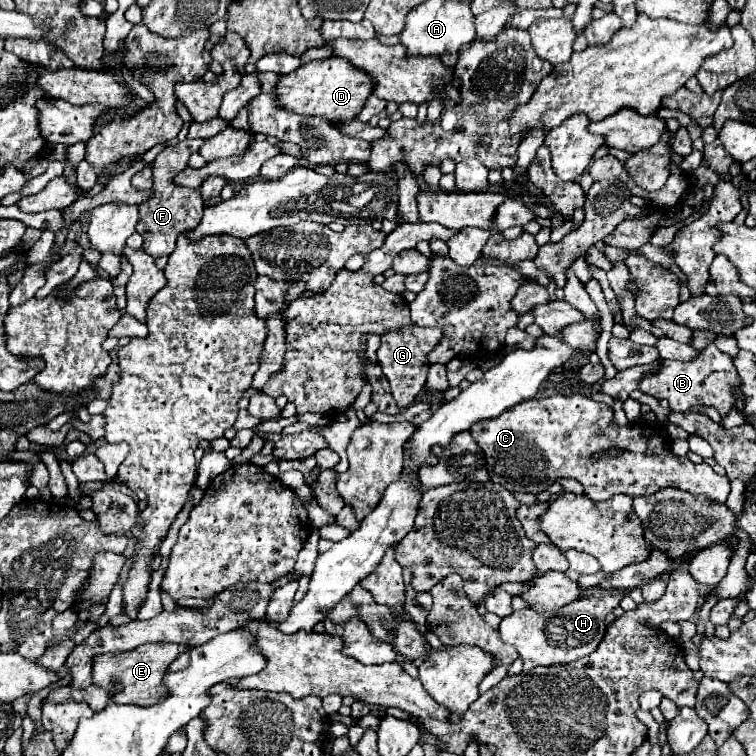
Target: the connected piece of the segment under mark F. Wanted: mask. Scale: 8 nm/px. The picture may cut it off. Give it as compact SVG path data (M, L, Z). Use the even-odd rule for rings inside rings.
M184 139L176 145L168 145L164 151L160 151L156 155L156 159L152 161L152 173L154 173L154 187L152 187L152 197L144 203L138 205L140 211L140 219L136 225L136 231L144 237L144 245L142 249L146 253L150 253L152 257L162 257L162 255L170 255L174 251L176 245L176 237L186 231L192 229L194 225L198 225L198 221L202 219L202 209L204 209L204 201L200 197L198 189L188 189L188 187L180 187L174 183L174 177L184 171L188 167L188 157L192 153L196 153L200 149L204 141L202 139Z

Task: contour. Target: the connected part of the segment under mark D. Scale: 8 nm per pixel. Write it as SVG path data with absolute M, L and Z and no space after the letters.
M342 57L310 61L298 67L294 73L280 77L280 81L274 87L278 107L310 117L326 117L328 121L336 121L336 123L354 119L362 111L370 93L372 93L372 79L364 71L354 69Z

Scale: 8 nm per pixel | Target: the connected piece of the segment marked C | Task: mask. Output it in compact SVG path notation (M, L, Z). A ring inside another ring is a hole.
M554 395L546 399L528 399L514 407L510 407L506 413L492 417L490 421L478 421L470 427L470 435L474 441L482 447L486 455L486 467L492 483L506 487L508 491L524 491L524 493L540 493L548 485L552 485L560 477L572 477L582 483L584 493L592 501L606 501L616 493L624 493L630 497L638 495L652 495L658 489L664 487L676 487L682 491L688 491L692 495L704 495L710 501L726 503L726 497L730 493L728 477L720 477L714 473L714 469L706 463L694 465L688 457L676 457L670 451L670 439L664 433L662 427L648 427L642 423L630 423L622 429L610 429L608 423L612 421L614 413L608 405L598 403L586 395ZM606 447L622 447L626 449L620 457L604 457L598 461L592 461L592 453L606 449Z

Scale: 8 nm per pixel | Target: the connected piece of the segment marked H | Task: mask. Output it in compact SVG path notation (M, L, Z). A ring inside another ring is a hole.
M610 593L592 595L592 597L572 601L570 605L564 605L562 609L554 613L538 613L534 609L514 611L512 615L502 619L498 633L504 643L510 643L516 647L518 655L524 661L524 671L530 671L540 665L548 667L548 665L558 665L558 663L570 663L570 661L590 655L598 647L606 631L604 617L614 607L618 607L622 597L624 595L610 595Z

